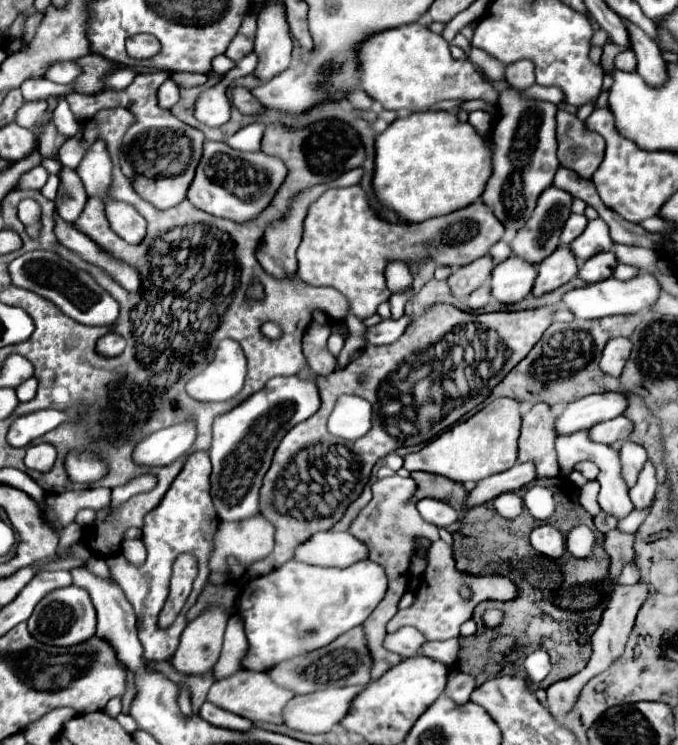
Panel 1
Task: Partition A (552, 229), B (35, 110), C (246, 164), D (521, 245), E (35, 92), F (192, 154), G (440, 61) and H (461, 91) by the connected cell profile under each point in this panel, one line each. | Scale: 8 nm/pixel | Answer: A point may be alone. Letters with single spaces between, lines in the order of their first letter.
A D
B
C
E
F
G H

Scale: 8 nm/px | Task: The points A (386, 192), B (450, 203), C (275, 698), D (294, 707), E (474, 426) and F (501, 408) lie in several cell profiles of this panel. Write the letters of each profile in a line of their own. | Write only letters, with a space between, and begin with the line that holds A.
A B
C
D
E F

